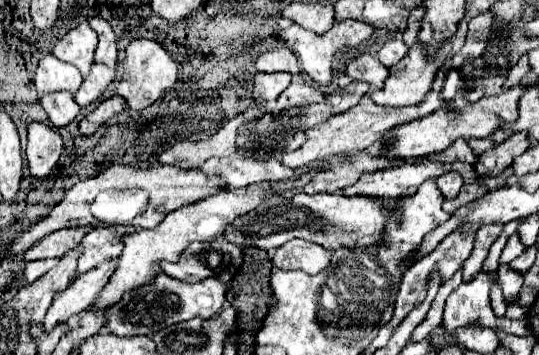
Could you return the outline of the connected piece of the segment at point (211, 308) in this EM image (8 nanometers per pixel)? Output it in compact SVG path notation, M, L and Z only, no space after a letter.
M157 275L155 283L147 287L139 287L131 293L127 293L117 305L107 309L107 333L115 333L119 337L131 337L131 335L147 335L153 337L155 331L167 329L175 323L189 321L193 317L211 319L215 313L221 311L227 295L227 285L219 283L219 279L203 279L197 283L183 283L179 279L173 279L169 275Z

